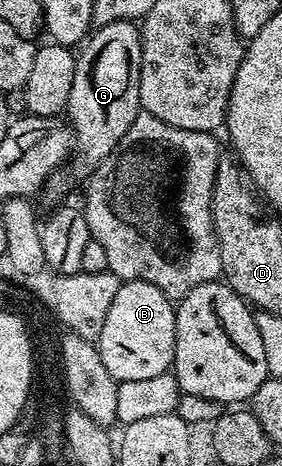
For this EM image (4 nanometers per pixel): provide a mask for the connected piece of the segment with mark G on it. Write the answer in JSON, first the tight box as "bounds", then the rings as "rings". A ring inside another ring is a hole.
{"bounds":[42,20,141,206],"rings":[[[119,20],[99,25],[83,41],[74,66],[74,82],[70,85],[66,109],[66,120],[74,137],[74,151],[66,164],[68,172],[57,170],[44,184],[42,197],[46,203],[52,204],[48,206],[59,205],[75,180],[83,181],[91,176],[92,171],[108,157],[110,150],[118,146],[122,134],[130,130],[134,118],[140,115],[138,86],[141,66],[140,30],[133,21]]]}

